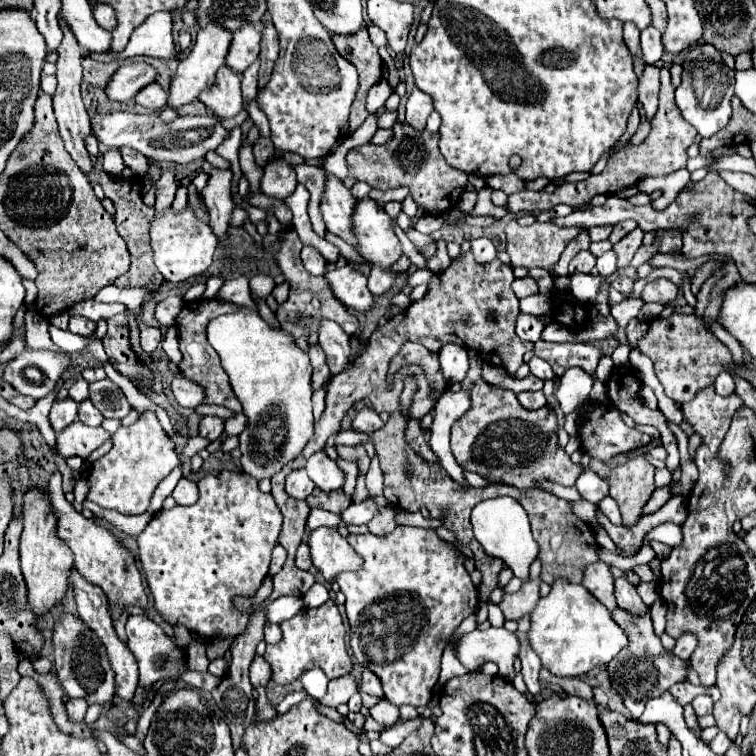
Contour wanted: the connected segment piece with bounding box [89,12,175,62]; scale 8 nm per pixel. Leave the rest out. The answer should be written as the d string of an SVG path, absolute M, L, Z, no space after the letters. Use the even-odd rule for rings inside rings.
M157 12L149 16L133 34L127 48L121 54L89 54L93 60L111 62L131 56L153 56L153 58L175 58L175 44L171 36L171 14Z

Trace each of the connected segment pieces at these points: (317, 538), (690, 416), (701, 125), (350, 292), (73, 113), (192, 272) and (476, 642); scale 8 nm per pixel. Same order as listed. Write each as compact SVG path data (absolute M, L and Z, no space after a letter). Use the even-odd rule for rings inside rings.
M317 528L309 534L309 548L313 566L317 566L327 582L333 582L335 576L343 570L361 568L361 558L349 548L347 540L331 528Z
M707 386L697 392L697 396L681 406L685 422L693 426L693 432L701 436L701 446L707 446L709 452L717 454L719 444L729 430L729 420L733 412L743 404L737 394L719 396L713 386Z
M711 44L689 48L689 54L683 62L683 82L675 90L675 102L683 118L697 130L699 136L713 136L729 122L733 82L733 70L723 64L717 48Z
M347 264L325 274L335 298L349 310L373 310L373 294L367 290L367 276L351 270Z
M63 28L63 42L61 42L61 48L57 50L59 52L59 60L57 60L57 90L53 94L53 108L55 108L55 118L57 118L57 124L59 124L59 134L65 142L65 150L71 154L71 158L75 160L75 164L87 174L91 172L93 168L93 162L89 158L89 152L85 150L85 142L83 138L91 132L91 124L89 124L89 116L85 112L85 106L81 102L81 92L79 92L79 86L83 82L83 68L81 68L81 50L79 50L79 44L77 40L73 40L73 34L71 32L65 32Z
M167 208L151 218L149 226L151 248L153 248L153 262L155 268L163 274L163 278L171 284L181 284L193 276L201 276L213 262L213 254L217 250L217 236L213 234L209 224L203 224L193 208L185 208L183 212L175 212Z
M505 628L473 630L459 640L457 658L467 670L479 670L479 664L493 660L499 666L499 676L507 682L516 676L514 662L519 658L519 636Z

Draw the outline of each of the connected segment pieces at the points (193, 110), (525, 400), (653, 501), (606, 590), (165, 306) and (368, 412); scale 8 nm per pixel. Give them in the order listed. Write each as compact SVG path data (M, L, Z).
M195 100L195 102L189 102L189 104L185 104L185 106L179 106L179 108L173 108L179 116L183 116L183 114L199 114L199 116L203 116L203 114L209 114L207 112L207 108L205 108L205 104L203 102L199 102L199 100Z
M539 390L539 392L519 392L517 394L517 400L527 408L527 410L537 410L537 408L543 408L547 404L545 400L545 394Z
M667 484L667 486L663 486L663 488L657 488L657 492L653 492L653 496L649 498L649 504L645 504L645 514L657 512L657 510L671 498L669 486L671 486L671 484Z
M603 562L591 564L589 570L585 570L585 580L583 586L609 610L613 612L617 608L615 594L613 594L613 576L609 572L609 566Z
M169 296L165 300L161 300L155 308L155 318L159 320L159 324L165 324L165 326L173 326L175 324L175 318L177 314L181 312L183 304L179 302L179 296Z
M365 406L365 408L361 408L359 412L357 412L357 416L353 418L353 422L351 422L351 428L353 430L359 430L359 432L365 432L365 434L371 434L371 432L375 432L375 430L381 430L385 426L385 422L379 418L379 414L373 410L373 408L369 408L369 406Z

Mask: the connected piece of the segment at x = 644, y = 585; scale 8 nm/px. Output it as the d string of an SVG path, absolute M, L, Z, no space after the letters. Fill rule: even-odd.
M641 582L641 584L637 586L637 592L639 592L639 596L643 598L643 602L645 602L647 606L651 606L651 604L659 598L657 582Z

